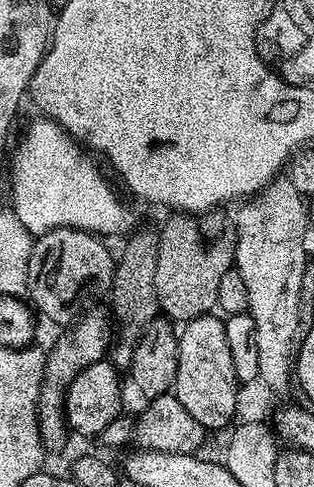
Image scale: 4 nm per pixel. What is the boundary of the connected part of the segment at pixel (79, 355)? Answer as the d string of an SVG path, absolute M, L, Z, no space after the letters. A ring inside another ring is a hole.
M102 312L85 313L72 327L69 327L53 346L49 349L44 362L43 384L39 394L39 432L47 451L60 449L66 442L67 434L70 434L70 427L64 414L65 396L67 388L74 380L78 372L89 367L90 364L101 362L105 359L112 342L112 326L109 317Z

